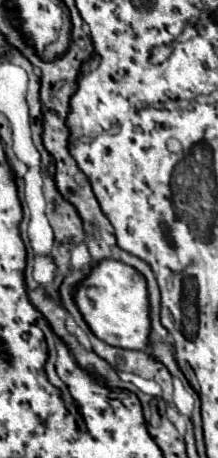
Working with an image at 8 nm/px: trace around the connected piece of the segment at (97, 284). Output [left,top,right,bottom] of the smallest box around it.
[74,260,150,350]

